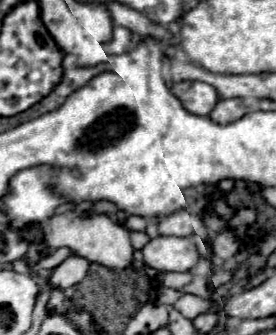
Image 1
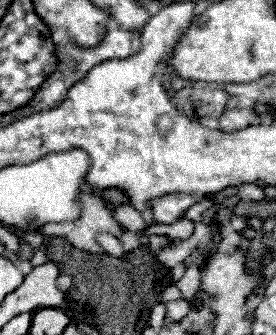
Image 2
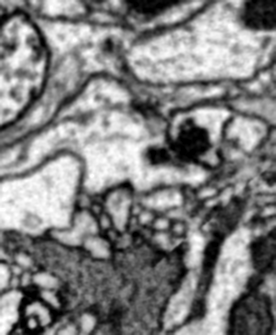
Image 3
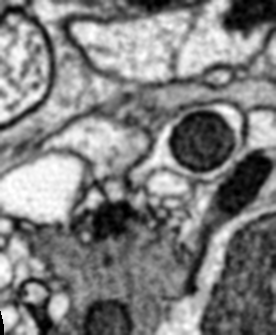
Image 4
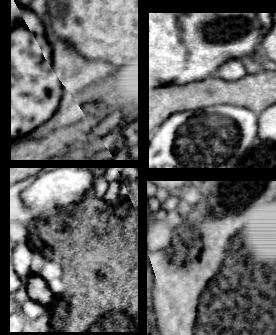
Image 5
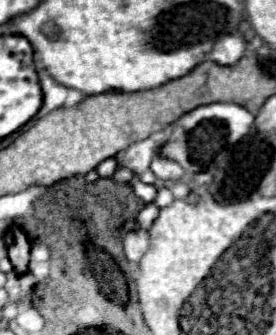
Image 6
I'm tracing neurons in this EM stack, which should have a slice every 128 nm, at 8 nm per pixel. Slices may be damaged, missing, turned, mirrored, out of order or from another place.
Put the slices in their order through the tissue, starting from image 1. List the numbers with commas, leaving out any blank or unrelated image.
1, 2, 3, 4, 5, 6

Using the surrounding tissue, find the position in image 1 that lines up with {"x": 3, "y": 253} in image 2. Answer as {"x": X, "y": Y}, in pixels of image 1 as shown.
{"x": 7, "y": 262}

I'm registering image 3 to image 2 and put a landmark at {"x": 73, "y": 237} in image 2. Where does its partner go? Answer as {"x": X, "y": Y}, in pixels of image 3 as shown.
{"x": 67, "y": 242}

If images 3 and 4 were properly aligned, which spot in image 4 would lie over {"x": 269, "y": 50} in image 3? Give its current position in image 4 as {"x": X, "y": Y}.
{"x": 270, "y": 47}

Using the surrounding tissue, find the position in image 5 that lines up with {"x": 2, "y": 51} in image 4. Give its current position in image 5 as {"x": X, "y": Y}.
{"x": 18, "y": 56}

